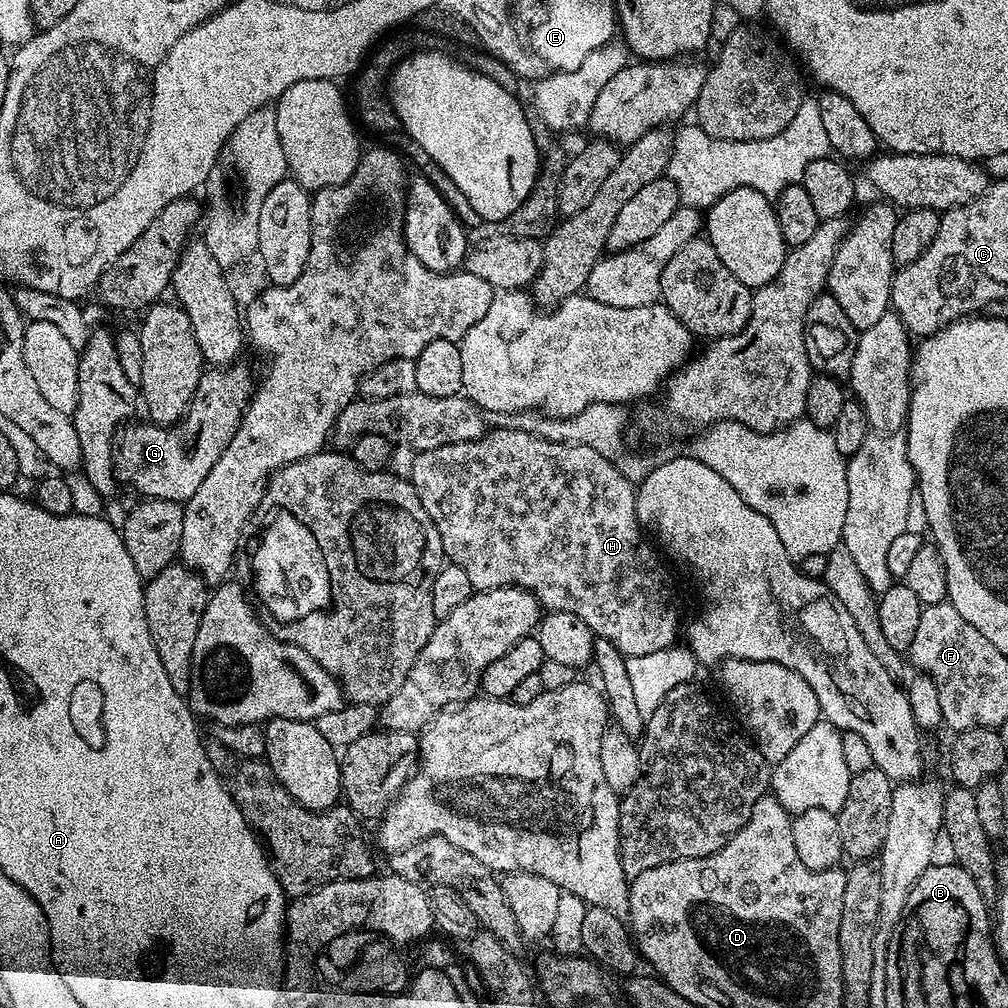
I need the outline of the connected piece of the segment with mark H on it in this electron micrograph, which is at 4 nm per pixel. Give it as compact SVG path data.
M508 426L508 428L496 428L493 432L492 429L485 431L477 440L454 442L446 446L438 446L434 450L416 453L410 479L422 506L426 506L426 514L430 514L434 526L438 526L445 557L451 563L462 566L462 570L466 570L466 575L470 577L470 586L475 591L525 588L527 592L533 592L538 598L541 609L548 612L578 614L578 618L582 618L582 622L590 626L593 634L613 643L625 658L654 654L654 650L666 650L677 643L676 635L679 632L681 635L682 624L680 628L680 608L676 605L675 594L672 593L672 580L668 577L667 568L669 565L665 563L655 547L652 549L648 545L649 537L645 529L641 528L636 513L636 488L633 481L626 479L612 461L602 458L598 450L590 450L590 446L581 444L544 440L541 436Z

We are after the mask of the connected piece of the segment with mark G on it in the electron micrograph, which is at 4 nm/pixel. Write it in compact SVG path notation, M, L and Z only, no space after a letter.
M240 363L212 366L201 371L198 390L188 404L188 410L184 417L175 426L143 422L144 424L133 423L128 426L133 426L133 428L125 427L114 441L112 454L117 481L121 485L132 484L134 491L141 492L139 495L149 500L188 501L194 494L194 490L198 490L198 486L202 486L206 474L210 474L210 470L214 470L214 462L218 462L218 458L222 458L222 450L226 450L226 446L230 446L230 438L234 438L244 417L244 412L248 409L248 403L252 401L254 376L252 380L251 370Z

